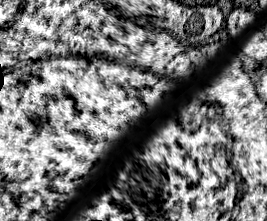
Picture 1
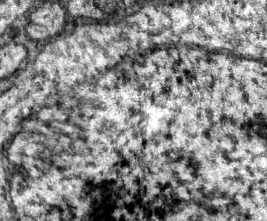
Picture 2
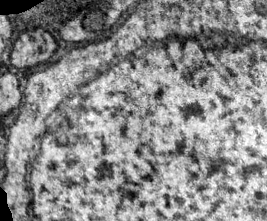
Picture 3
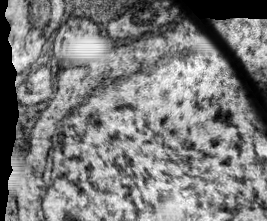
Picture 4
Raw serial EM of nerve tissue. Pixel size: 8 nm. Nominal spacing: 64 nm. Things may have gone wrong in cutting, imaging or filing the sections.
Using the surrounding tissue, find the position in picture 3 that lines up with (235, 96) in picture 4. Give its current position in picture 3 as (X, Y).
(204, 88)

